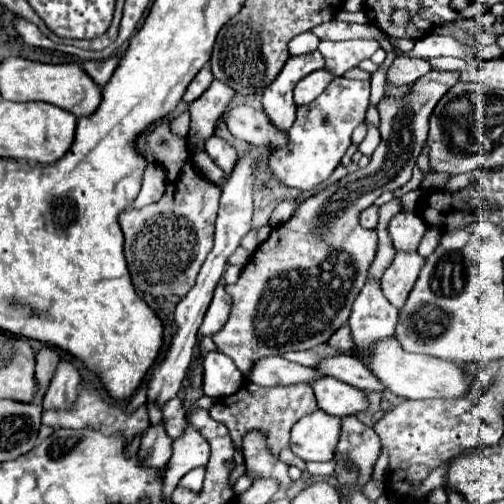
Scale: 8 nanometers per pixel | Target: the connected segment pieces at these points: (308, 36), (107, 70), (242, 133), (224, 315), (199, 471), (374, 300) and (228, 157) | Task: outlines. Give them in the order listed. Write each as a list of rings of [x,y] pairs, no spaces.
[[[304,32],[304,34],[298,34],[292,42],[290,42],[290,54],[292,56],[298,56],[298,54],[308,54],[308,52],[314,52],[320,44],[320,38],[312,32]]]
[[[112,56],[112,58],[108,58],[108,60],[84,62],[82,66],[84,66],[84,70],[88,72],[88,76],[90,76],[98,86],[104,86],[104,84],[110,80],[110,76],[112,76],[112,72],[114,72],[118,60],[120,60],[118,56]]]
[[[232,106],[230,112],[226,112],[224,122],[236,138],[250,144],[268,146],[272,152],[288,144],[288,132],[276,128],[264,112],[258,112],[250,106]]]
[[[218,286],[216,292],[214,292],[214,298],[210,302],[210,308],[208,308],[206,316],[204,316],[204,322],[202,322],[202,328],[198,332],[198,338],[214,336],[216,332],[220,332],[228,322],[230,308],[232,308],[230,296],[224,292],[224,286]]]
[[[194,468],[190,470],[182,480],[180,480],[180,488],[188,488],[188,492],[200,492],[202,490],[202,482],[204,482],[204,468]]]
[[[366,282],[352,306],[348,320],[356,348],[364,354],[374,348],[374,342],[392,338],[396,322],[398,310],[394,310],[394,306],[386,300],[380,284]]]
[[[212,136],[206,142],[206,152],[214,160],[214,164],[218,164],[224,170],[224,180],[228,180],[230,178],[230,172],[234,170],[236,162],[238,162],[236,150],[226,140],[222,140],[218,136]]]

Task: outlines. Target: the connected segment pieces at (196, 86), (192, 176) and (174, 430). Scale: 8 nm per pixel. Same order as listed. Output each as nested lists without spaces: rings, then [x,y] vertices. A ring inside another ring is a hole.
[[[204,66],[200,72],[198,72],[198,76],[190,82],[190,86],[188,86],[188,90],[186,90],[186,94],[184,94],[184,100],[186,102],[194,102],[196,98],[200,98],[208,88],[210,88],[210,84],[212,84],[212,72],[210,72],[210,66]]]
[[[158,122],[146,134],[146,146],[156,160],[166,168],[166,192],[162,200],[142,210],[128,210],[120,214],[120,226],[124,232],[124,252],[128,270],[136,290],[152,296],[186,296],[194,286],[198,268],[206,260],[214,240],[214,220],[218,212],[218,200],[222,188],[202,178],[194,166],[186,148],[186,138],[178,138],[170,132],[168,122]]]
[[[176,396],[176,400],[166,402],[166,406],[162,408],[162,414],[164,414],[164,428],[166,428],[166,434],[168,434],[170,438],[182,436],[184,426],[186,426],[182,400]]]

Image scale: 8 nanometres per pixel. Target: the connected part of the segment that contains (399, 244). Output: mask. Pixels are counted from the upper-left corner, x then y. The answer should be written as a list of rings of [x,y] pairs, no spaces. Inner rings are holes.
[[[400,212],[388,222],[388,234],[398,252],[416,252],[426,232],[426,222],[414,212]]]

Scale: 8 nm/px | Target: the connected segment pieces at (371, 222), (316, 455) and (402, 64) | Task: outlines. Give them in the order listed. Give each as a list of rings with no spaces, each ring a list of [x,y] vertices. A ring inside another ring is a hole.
[[[370,206],[360,214],[360,224],[364,228],[376,228],[378,224],[378,206]]]
[[[316,410],[314,414],[308,414],[294,424],[290,450],[304,462],[326,462],[334,458],[340,434],[340,420],[326,416],[322,410]]]
[[[398,56],[388,70],[388,80],[394,80],[394,84],[412,84],[424,74],[432,72],[432,64],[426,58],[402,58]]]

